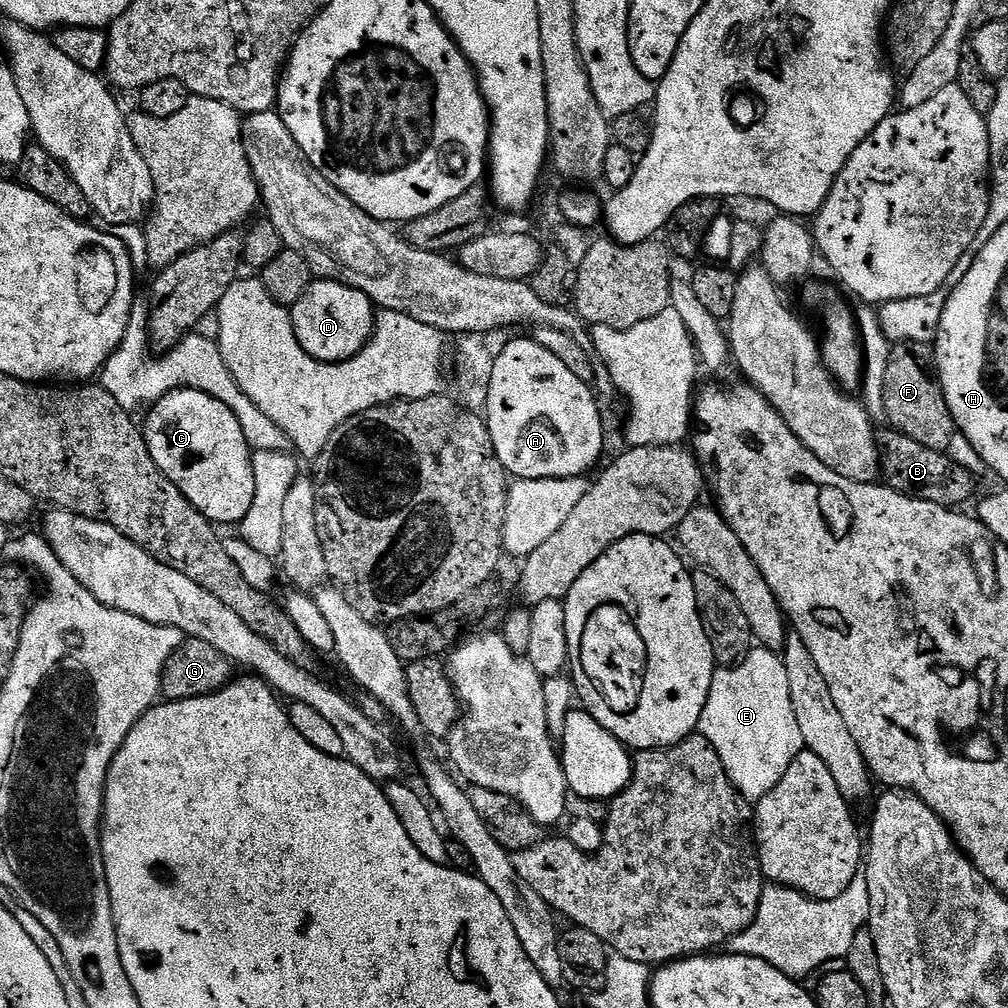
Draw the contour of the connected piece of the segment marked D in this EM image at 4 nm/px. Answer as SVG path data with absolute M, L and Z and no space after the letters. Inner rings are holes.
M313 279L306 294L302 294L302 298L291 305L290 311L294 334L302 350L324 364L341 364L344 360L354 358L372 336L374 305L371 298L362 294L362 290L354 290L336 280Z

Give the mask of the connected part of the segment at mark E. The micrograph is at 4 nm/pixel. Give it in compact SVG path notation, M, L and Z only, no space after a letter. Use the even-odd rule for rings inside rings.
M756 646L739 664L717 667L712 675L710 694L702 710L698 732L708 739L710 746L714 746L718 758L722 758L722 766L730 782L740 791L740 795L749 802L766 798L766 794L782 782L782 774L786 774L790 762L805 751L802 730L798 726L798 718L794 718L794 702L790 702L790 682L786 679L783 659L773 649Z

